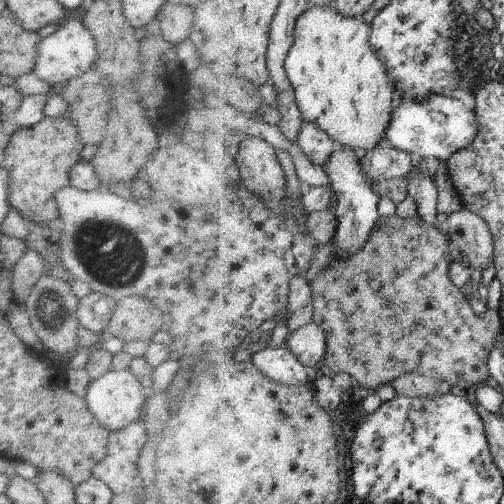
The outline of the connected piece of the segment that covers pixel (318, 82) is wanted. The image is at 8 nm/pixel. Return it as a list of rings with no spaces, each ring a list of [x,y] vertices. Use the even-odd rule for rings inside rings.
[[[336,3],[314,6],[298,18],[296,42],[286,60],[287,74],[296,90],[304,119],[326,130],[338,146],[358,150],[362,156],[379,148],[380,142],[386,139],[397,101],[396,80],[392,78],[387,62],[372,44],[374,31],[373,22],[366,22],[364,16],[344,16]]]

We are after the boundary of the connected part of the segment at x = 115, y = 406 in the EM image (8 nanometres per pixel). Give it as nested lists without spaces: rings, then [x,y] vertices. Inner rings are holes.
[[[111,367],[108,372],[104,372],[104,376],[89,382],[86,394],[89,413],[98,424],[111,432],[122,431],[137,419],[144,418],[146,394],[138,378],[130,370],[114,370]]]

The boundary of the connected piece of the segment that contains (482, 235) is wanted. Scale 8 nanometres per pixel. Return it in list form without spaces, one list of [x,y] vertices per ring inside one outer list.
[[[463,209],[451,215],[449,225],[451,238],[456,240],[469,268],[481,273],[494,260],[494,238],[488,224],[480,216]]]

